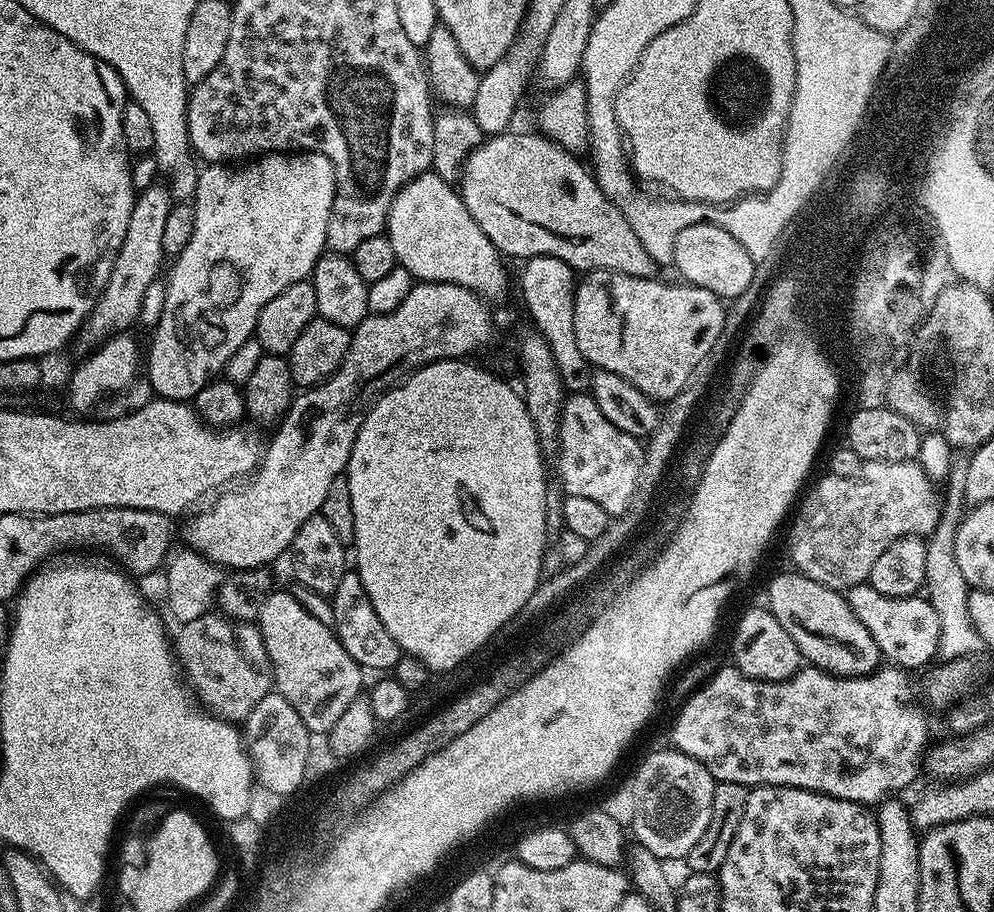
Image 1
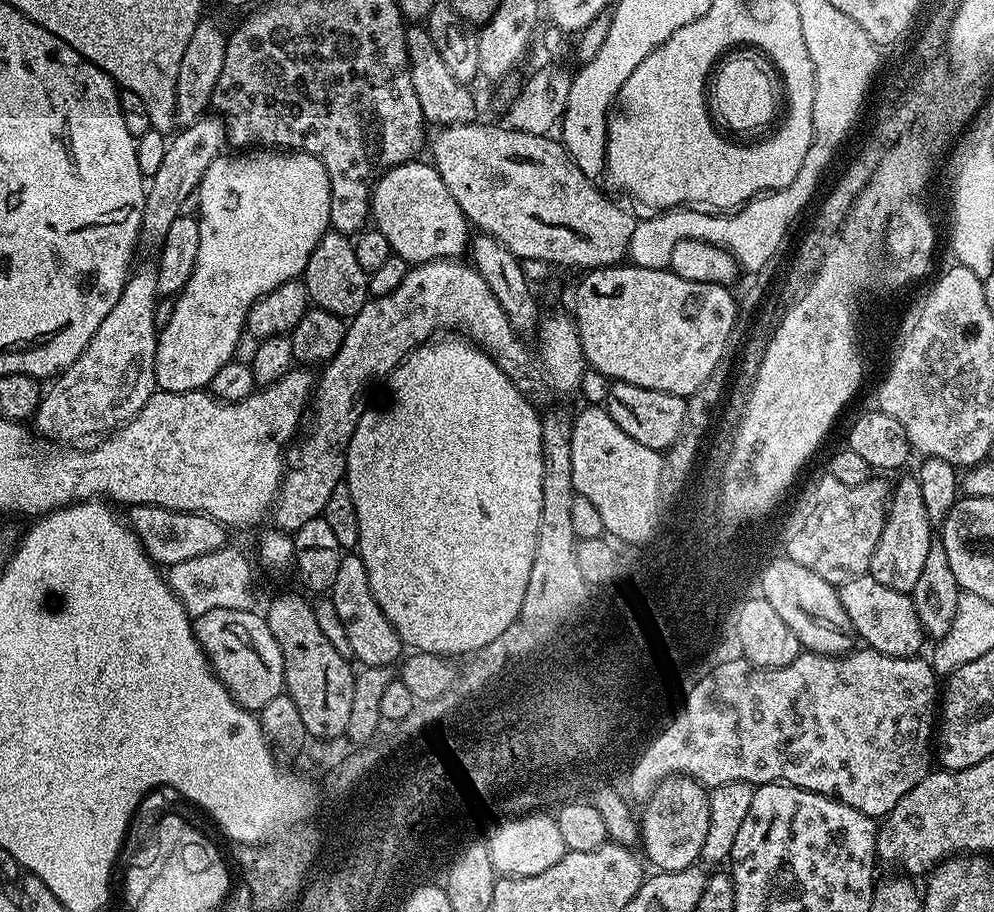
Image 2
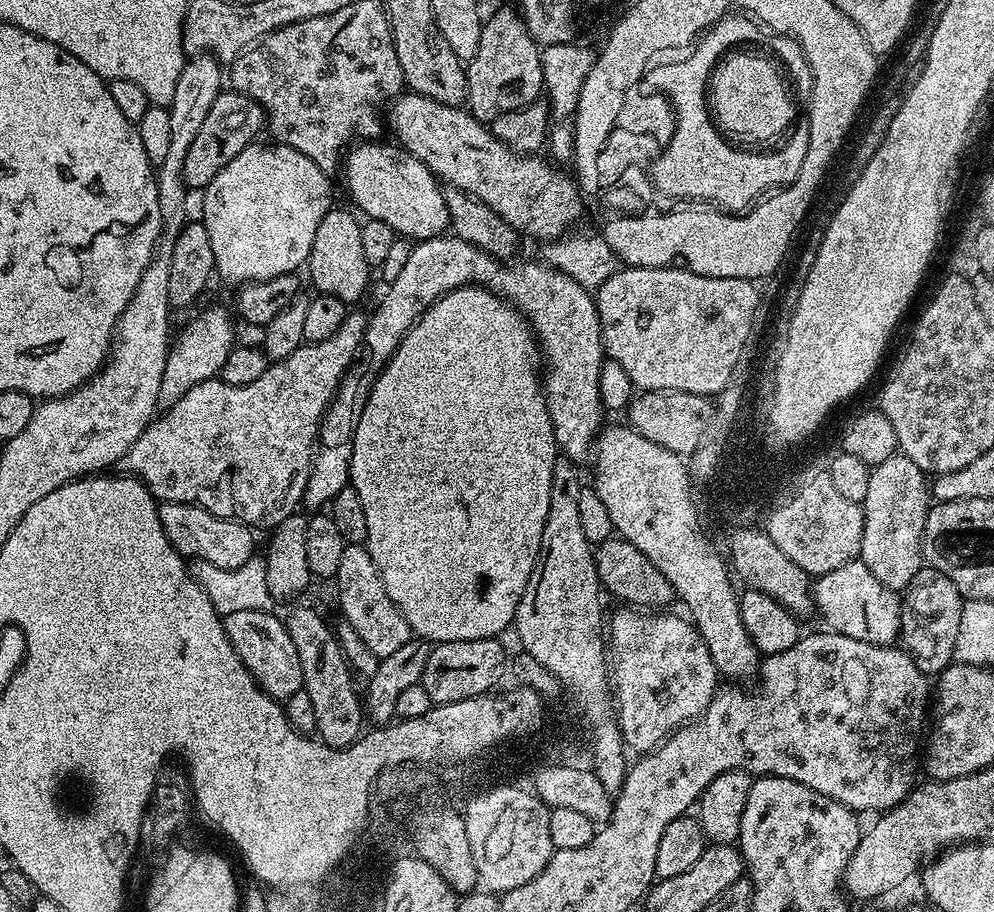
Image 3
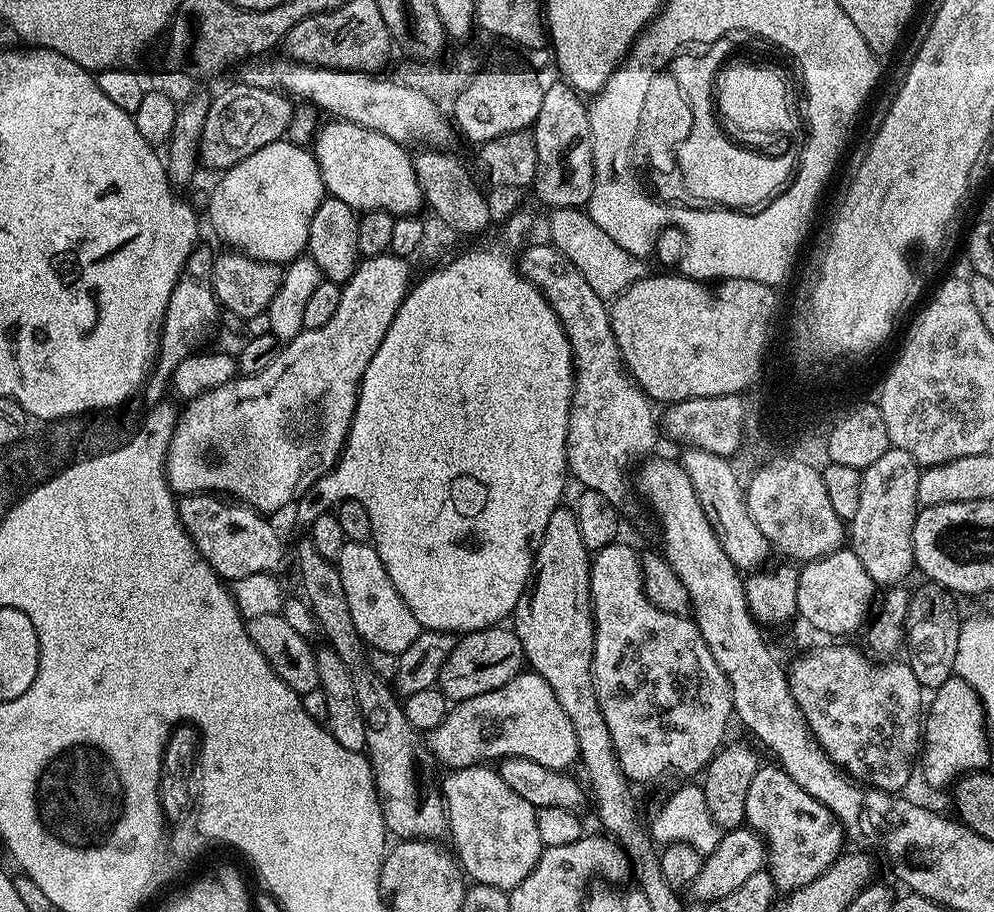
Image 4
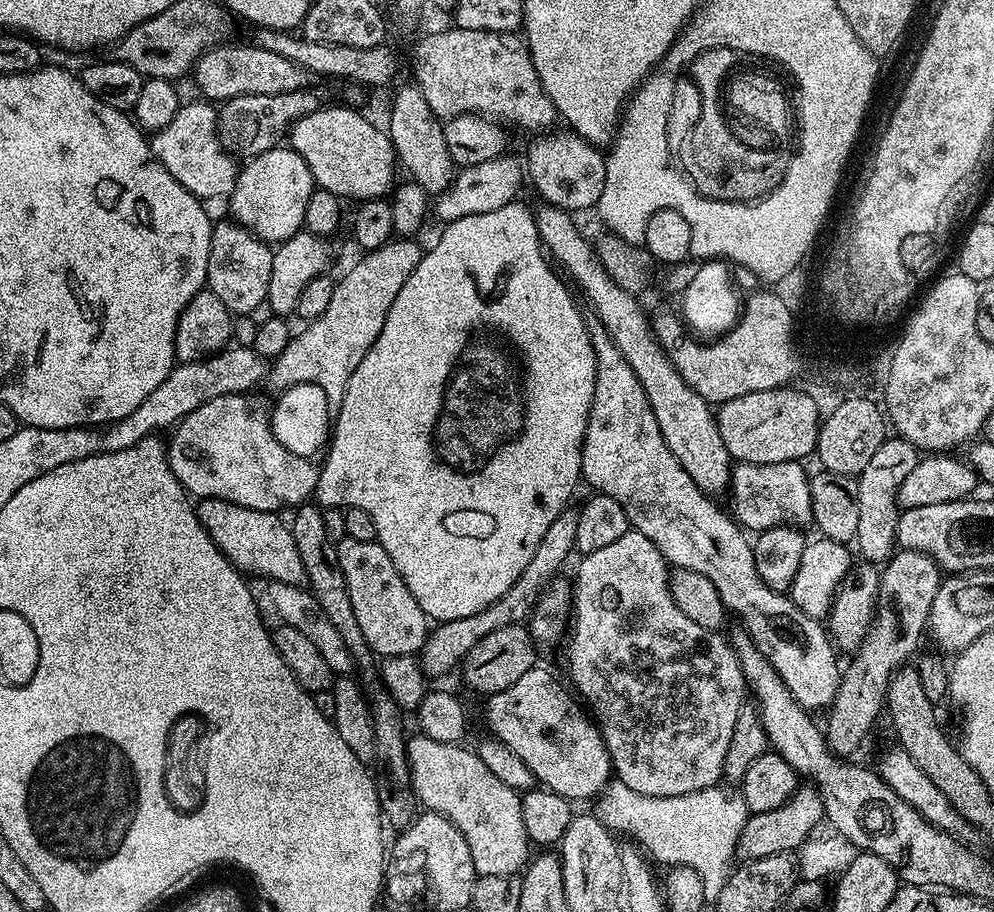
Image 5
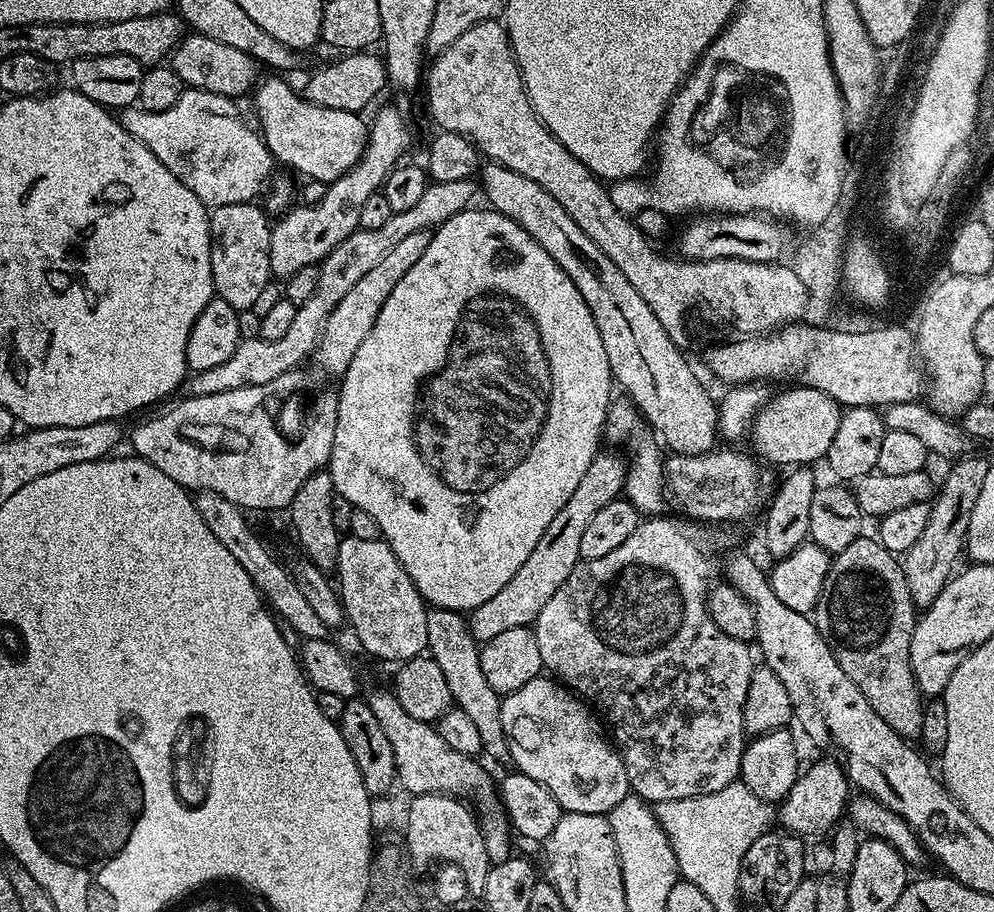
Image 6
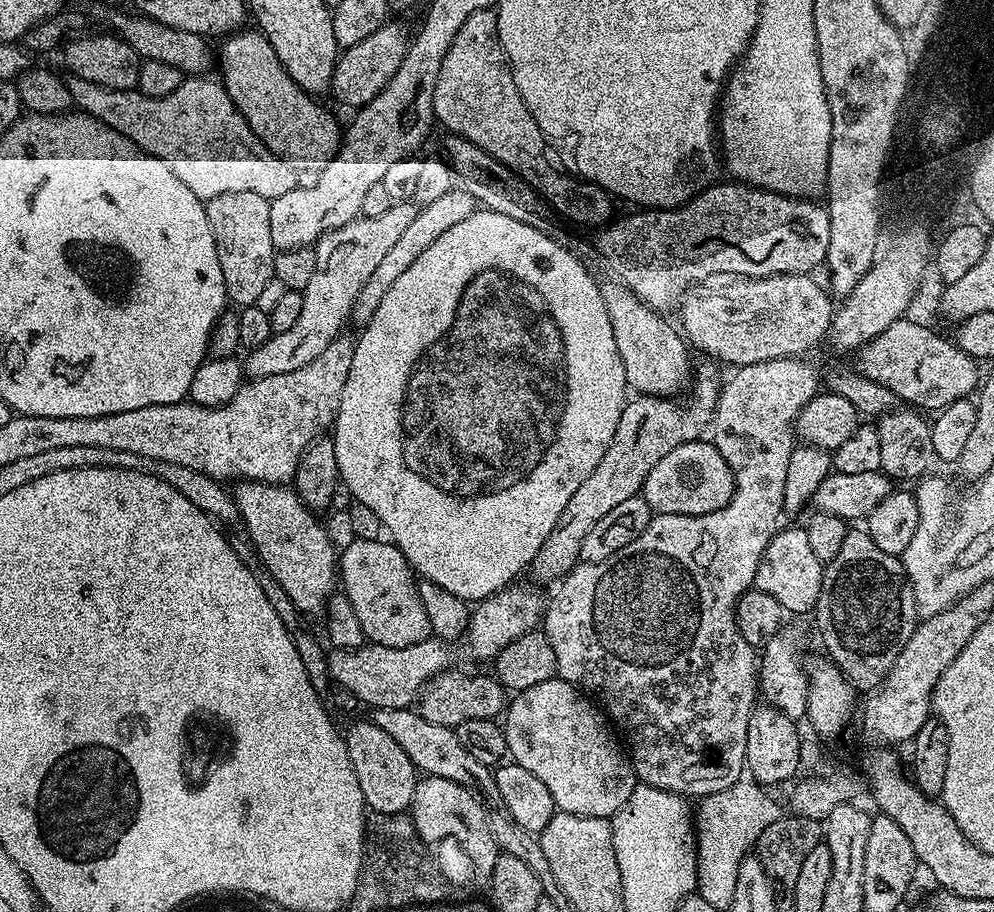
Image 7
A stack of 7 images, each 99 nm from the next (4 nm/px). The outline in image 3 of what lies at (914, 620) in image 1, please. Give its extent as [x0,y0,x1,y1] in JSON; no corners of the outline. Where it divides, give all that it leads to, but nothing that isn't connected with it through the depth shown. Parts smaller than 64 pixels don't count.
[812,558,901,644]

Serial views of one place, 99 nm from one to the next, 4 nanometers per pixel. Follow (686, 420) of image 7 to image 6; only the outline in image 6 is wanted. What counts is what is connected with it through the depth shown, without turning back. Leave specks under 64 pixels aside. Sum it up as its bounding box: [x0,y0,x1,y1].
[467,450,628,642]

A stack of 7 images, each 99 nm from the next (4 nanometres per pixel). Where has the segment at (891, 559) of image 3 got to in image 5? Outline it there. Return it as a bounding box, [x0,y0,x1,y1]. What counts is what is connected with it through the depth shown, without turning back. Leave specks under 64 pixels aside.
[854,438,918,566]

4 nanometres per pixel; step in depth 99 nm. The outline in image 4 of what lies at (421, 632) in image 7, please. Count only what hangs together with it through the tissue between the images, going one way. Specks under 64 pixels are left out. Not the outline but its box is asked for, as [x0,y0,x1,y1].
[334,540,422,654]

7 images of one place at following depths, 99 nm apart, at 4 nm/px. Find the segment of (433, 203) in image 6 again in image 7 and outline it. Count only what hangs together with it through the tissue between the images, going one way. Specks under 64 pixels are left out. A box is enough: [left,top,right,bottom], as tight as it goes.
[242,202,417,380]

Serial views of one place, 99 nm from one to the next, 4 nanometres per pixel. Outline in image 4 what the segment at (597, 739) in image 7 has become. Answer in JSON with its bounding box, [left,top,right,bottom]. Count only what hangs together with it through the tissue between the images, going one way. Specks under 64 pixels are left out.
[430,670,580,772]

